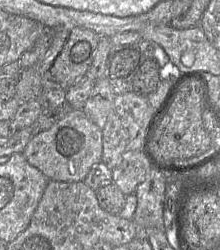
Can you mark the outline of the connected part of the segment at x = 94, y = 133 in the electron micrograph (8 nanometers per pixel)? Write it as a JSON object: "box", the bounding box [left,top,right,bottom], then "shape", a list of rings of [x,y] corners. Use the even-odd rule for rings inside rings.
{"box":[22,109,102,182],"shape":[[[70,109],[62,119],[49,129],[33,136],[22,154],[49,180],[84,182],[91,168],[102,162],[102,152],[102,129],[94,124],[82,109]]]}

